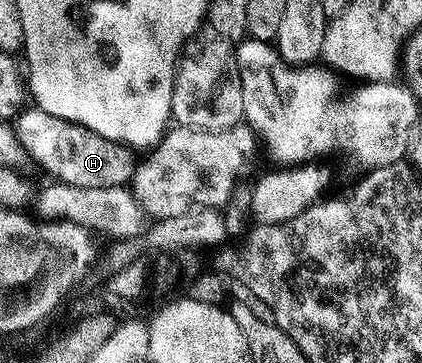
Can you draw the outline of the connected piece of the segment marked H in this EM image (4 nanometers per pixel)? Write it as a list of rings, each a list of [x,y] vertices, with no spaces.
[[[35,108],[25,110],[21,111],[20,119],[22,118],[27,130],[23,129],[19,133],[18,139],[31,159],[37,156],[38,150],[34,150],[34,146],[30,146],[30,142],[38,142],[38,146],[42,146],[42,142],[46,142],[46,146],[50,146],[50,142],[58,142],[58,146],[62,146],[62,150],[58,150],[58,154],[62,154],[62,162],[66,162],[66,166],[70,166],[70,174],[60,175],[57,181],[78,186],[81,189],[108,188],[129,183],[128,180],[131,181],[134,178],[135,151],[125,142],[113,142],[88,128],[78,126],[75,122],[69,122],[60,116],[52,116],[42,110]]]

